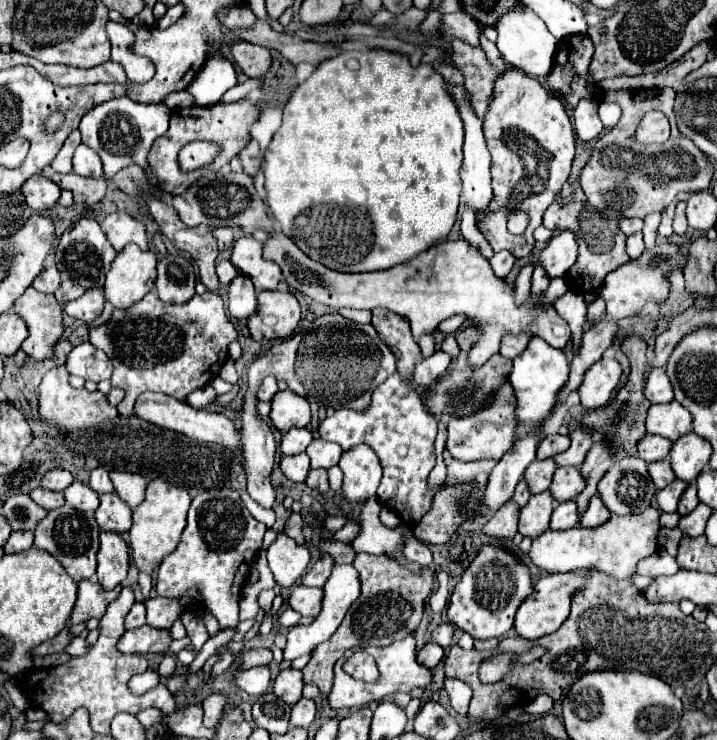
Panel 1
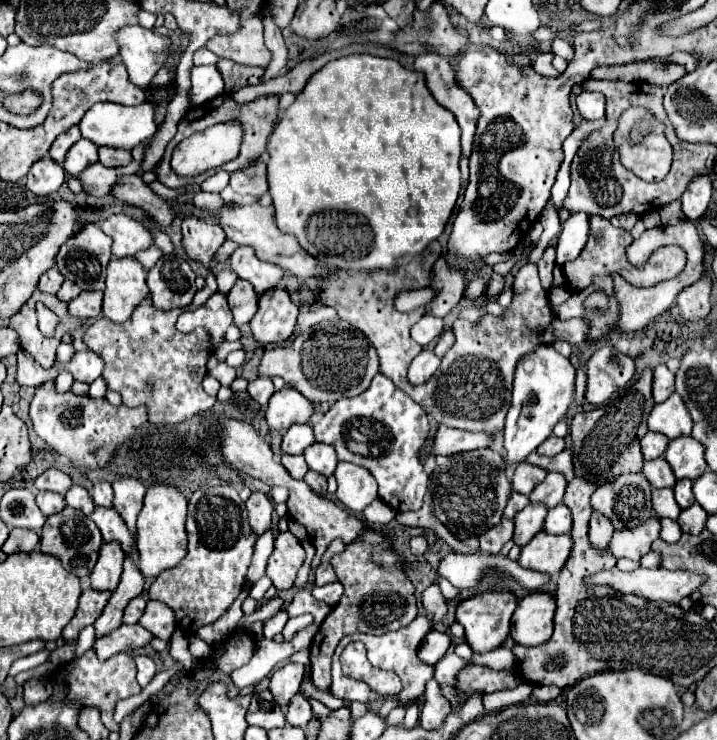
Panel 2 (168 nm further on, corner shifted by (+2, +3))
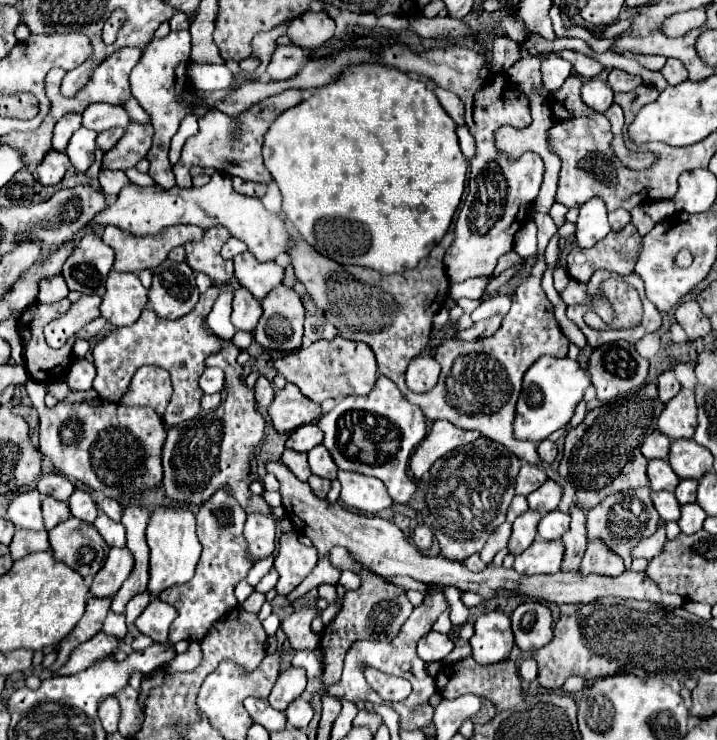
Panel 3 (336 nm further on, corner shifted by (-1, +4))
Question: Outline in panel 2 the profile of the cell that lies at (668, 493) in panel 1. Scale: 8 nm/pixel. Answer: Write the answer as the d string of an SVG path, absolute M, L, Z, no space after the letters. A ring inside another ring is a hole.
M672 488L652 490L652 502L654 502L654 510L660 518L676 520L680 516L680 506L674 500L674 490Z

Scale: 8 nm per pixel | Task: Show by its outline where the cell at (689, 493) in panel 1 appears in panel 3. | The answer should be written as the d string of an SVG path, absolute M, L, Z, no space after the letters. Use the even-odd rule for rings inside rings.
M683 479L675 489L675 497L677 497L677 501L681 505L693 503L695 501L695 493L697 493L697 481L693 481L693 479Z

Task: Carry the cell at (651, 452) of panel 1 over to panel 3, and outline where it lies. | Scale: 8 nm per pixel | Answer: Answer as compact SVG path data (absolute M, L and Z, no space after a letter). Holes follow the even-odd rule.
M653 431L651 435L645 437L641 451L647 459L667 459L669 445L671 445L671 441L661 431Z

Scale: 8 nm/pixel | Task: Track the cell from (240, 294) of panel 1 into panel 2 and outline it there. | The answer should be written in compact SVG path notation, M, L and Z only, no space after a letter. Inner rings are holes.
M238 280L232 290L228 292L228 304L234 314L234 324L242 326L250 322L250 318L258 310L258 294L254 292L252 284L246 280Z

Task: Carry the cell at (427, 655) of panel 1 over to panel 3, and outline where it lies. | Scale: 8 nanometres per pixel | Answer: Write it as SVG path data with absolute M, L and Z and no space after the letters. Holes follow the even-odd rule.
M429 631L425 637L419 639L419 645L417 645L417 655L431 663L431 661L443 661L451 651L453 651L453 641L449 635L443 635L443 633L437 633L437 631Z

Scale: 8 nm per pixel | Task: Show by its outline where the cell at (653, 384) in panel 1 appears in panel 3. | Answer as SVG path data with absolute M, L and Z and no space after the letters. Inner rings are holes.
M673 371L661 373L657 385L659 385L659 399L661 399L663 403L671 401L671 399L681 391L681 385L679 385L679 381L675 379L675 373L673 373Z

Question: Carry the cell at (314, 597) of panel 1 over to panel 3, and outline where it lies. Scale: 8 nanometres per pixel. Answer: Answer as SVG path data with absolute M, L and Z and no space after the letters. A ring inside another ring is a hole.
M301 607L293 615L289 615L281 627L295 651L299 649L315 649L319 643L319 635L311 633L311 621L317 617L315 607Z

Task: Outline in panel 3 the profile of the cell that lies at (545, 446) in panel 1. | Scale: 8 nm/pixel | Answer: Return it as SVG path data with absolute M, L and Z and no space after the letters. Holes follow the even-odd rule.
M545 439L545 441L541 441L541 443L539 443L537 453L539 453L539 457L541 457L545 463L553 463L553 461L555 461L555 457L557 457L557 445L555 445L553 441Z

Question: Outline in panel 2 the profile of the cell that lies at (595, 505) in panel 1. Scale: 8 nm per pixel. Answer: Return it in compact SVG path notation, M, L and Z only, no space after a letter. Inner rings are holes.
M592 512L592 518L590 518L590 542L592 542L592 546L606 552L608 550L606 544L610 542L612 532L614 532L612 522L608 522L608 518L604 518L602 514Z

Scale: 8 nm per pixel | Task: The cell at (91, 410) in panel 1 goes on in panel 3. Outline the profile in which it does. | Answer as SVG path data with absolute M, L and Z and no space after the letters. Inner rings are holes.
M29 379L25 389L39 411L39 451L53 461L63 477L77 479L111 499L153 491L161 485L165 425L151 407L125 407L99 399L95 403L59 401L53 409L47 409L43 403L45 383Z

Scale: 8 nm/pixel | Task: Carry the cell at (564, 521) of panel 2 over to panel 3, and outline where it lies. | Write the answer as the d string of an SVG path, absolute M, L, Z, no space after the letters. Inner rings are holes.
M555 509L555 511L543 515L543 519L539 521L537 533L545 541L555 541L555 539L561 539L561 535L567 529L569 529L569 515L565 515L559 509Z

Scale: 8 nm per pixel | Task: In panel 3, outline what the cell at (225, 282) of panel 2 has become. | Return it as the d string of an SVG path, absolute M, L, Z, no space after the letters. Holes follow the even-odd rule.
M223 291L213 305L213 311L207 317L209 329L221 339L231 339L237 331L229 319L231 317L231 299L233 299L233 295L229 291Z

